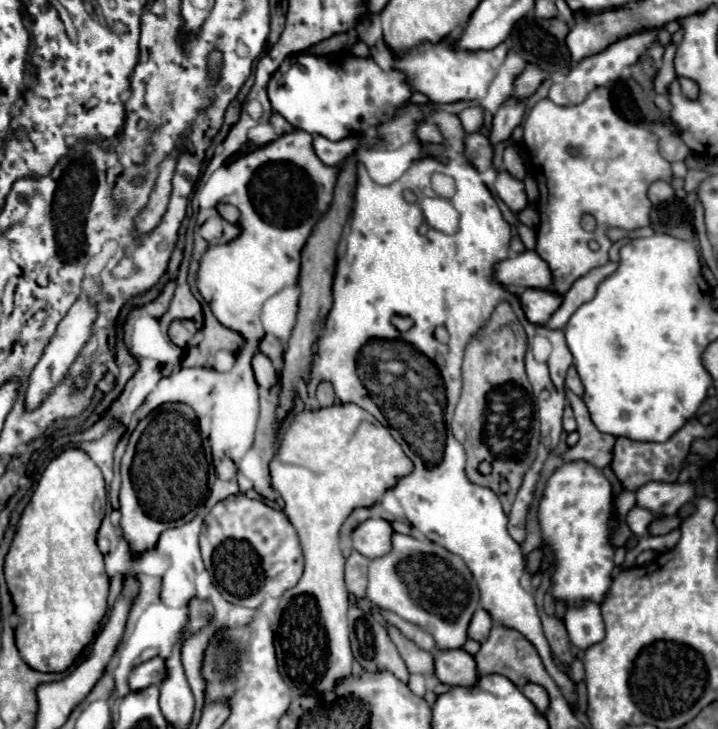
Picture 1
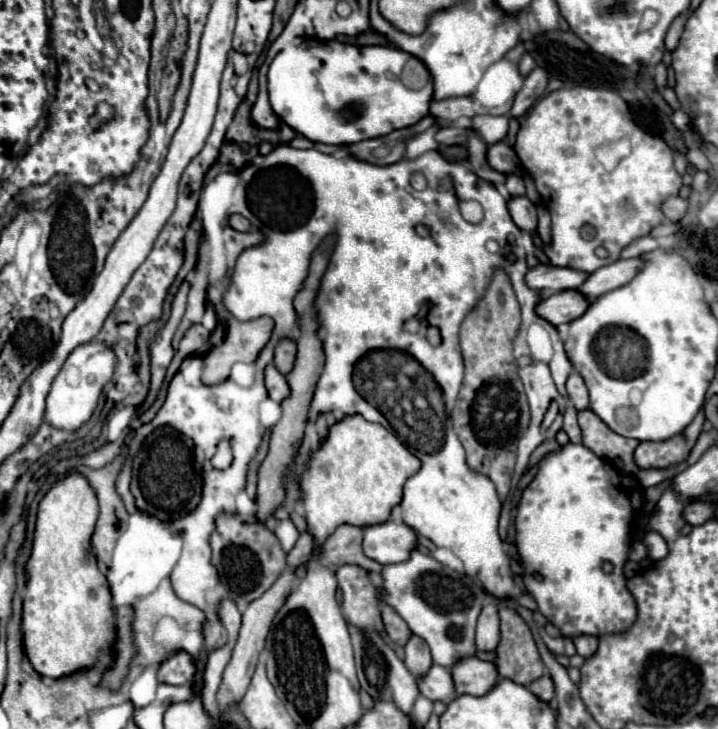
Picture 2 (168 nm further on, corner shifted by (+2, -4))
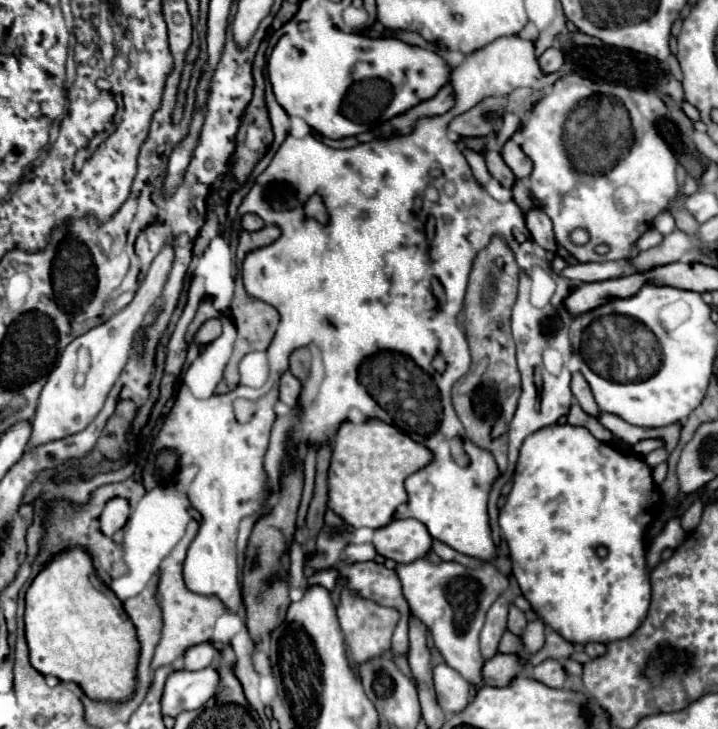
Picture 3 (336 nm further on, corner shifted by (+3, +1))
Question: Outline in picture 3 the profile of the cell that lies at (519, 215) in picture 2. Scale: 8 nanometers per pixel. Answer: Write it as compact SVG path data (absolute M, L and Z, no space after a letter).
M533 208L533 210L527 210L525 212L525 222L527 222L527 228L533 236L533 240L545 248L547 252L557 252L557 242L553 238L553 224L549 222L549 216L539 210L539 208Z

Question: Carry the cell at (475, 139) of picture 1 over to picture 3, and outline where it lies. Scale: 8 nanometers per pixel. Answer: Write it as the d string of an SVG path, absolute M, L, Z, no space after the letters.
M509 140L509 142L505 144L501 156L503 156L503 160L507 162L507 166L515 172L517 178L521 178L521 180L527 180L527 178L529 178L529 174L531 174L531 170L533 170L533 162L531 162L529 156L521 150L519 144L515 144L513 140Z

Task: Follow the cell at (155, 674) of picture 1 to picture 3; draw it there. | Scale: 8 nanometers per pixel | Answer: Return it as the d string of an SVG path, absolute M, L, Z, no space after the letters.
M211 642L197 644L197 646L189 648L189 650L185 652L185 656L183 656L183 660L185 660L185 670L201 670L201 668L211 666L213 656L215 656L215 646L213 646Z

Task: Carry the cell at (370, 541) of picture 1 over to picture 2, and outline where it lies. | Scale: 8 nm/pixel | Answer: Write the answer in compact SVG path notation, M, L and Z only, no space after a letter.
M386 521L386 523L376 523L376 525L370 525L370 527L364 529L364 555L374 559L374 561L378 561L380 565L406 561L410 549L414 549L414 545L416 545L416 535L404 523Z

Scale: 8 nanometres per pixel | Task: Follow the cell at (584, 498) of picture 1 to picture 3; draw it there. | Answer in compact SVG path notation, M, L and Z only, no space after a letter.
M553 424L553 426L545 426L533 434L529 434L529 438L525 438L521 450L519 450L519 460L515 466L515 474L513 474L513 488L507 496L505 506L499 512L499 526L503 532L503 538L509 546L509 558L511 558L511 572L523 592L523 596L529 600L531 608L541 616L541 620L551 626L557 634L561 634L567 642L571 644L589 644L589 642L615 642L617 638L629 638L629 634L633 634L633 630L637 630L637 626L645 620L645 614L649 610L649 602L651 602L651 582L649 582L649 568L647 568L647 540L645 540L645 532L651 524L651 520L655 518L655 510L659 506L653 508L653 492L659 492L659 486L653 480L653 470L649 468L649 464L635 454L623 454L621 450L605 444L605 442L597 442L597 438L593 438L593 434L589 434L589 430L585 430L583 426L569 426L569 424Z

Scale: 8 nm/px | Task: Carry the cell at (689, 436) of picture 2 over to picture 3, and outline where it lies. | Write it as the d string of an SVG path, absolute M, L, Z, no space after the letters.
M641 440L637 442L637 446L633 446L633 452L639 456L647 456L649 452L653 452L655 448L661 448L663 440Z

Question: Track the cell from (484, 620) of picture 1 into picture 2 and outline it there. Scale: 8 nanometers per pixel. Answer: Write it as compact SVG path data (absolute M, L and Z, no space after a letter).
M488 605L482 609L476 625L476 647L480 651L494 651L500 639L498 629L498 611L496 605Z

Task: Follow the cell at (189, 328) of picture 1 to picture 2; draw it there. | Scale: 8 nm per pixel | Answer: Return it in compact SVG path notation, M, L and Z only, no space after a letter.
M192 325L180 339L174 363L180 363L188 355L194 355L198 349L202 349L208 343L208 337L210 337L210 331L206 331L202 325Z

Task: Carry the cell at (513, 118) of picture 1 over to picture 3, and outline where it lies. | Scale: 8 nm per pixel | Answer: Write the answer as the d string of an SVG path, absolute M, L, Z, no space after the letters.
M547 48L539 56L539 66L543 72L557 72L557 70L561 70L563 64L565 64L565 56L557 48Z

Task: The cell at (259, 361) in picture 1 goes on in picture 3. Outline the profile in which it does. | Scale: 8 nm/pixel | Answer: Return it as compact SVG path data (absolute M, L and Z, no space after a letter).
M285 372L281 376L281 394L279 394L279 400L285 402L287 406L297 406L297 400L299 400L299 394L301 394L301 382L291 374L291 372Z

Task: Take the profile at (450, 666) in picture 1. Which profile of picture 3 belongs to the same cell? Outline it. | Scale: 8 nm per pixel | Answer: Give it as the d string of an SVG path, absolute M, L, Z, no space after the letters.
M495 654L483 666L483 680L489 686L509 686L523 670L525 666L521 666L517 654Z

